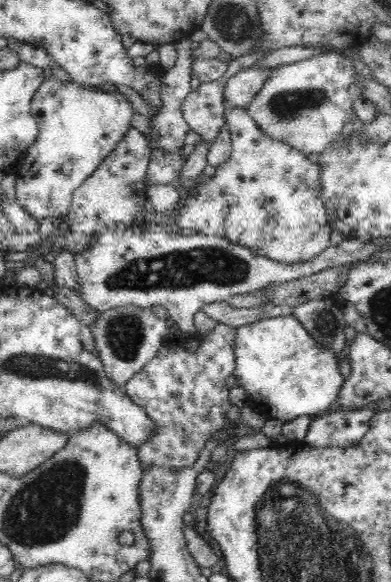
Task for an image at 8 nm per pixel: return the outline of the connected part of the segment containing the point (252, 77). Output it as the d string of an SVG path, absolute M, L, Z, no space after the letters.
M252 67L238 71L227 81L224 87L224 97L232 106L246 109L256 94L262 89L266 79L273 69Z

